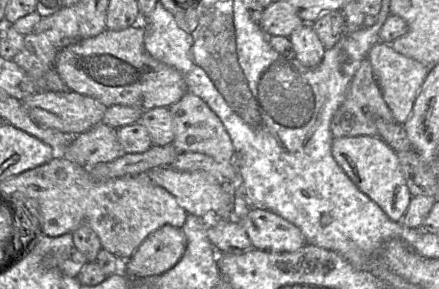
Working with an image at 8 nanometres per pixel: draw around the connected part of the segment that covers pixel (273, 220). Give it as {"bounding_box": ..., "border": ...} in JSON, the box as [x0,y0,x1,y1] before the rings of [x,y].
{"bounding_box":[239,208,307,253],"border":[[[254,208],[239,223],[256,250],[288,253],[307,245],[298,227],[269,210]]]}

